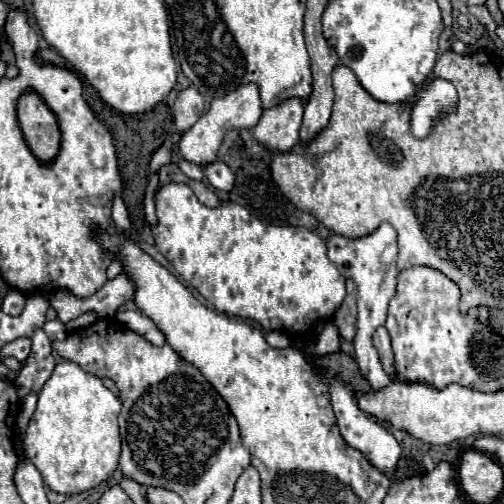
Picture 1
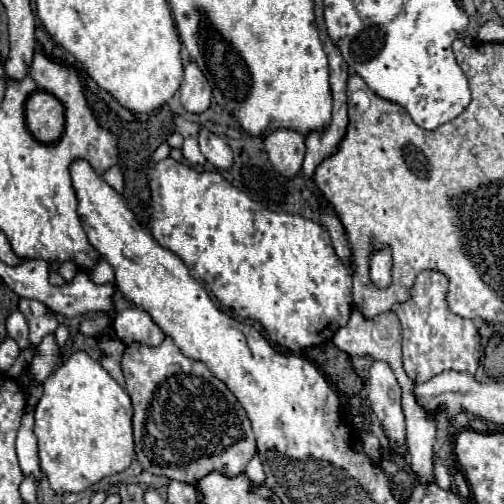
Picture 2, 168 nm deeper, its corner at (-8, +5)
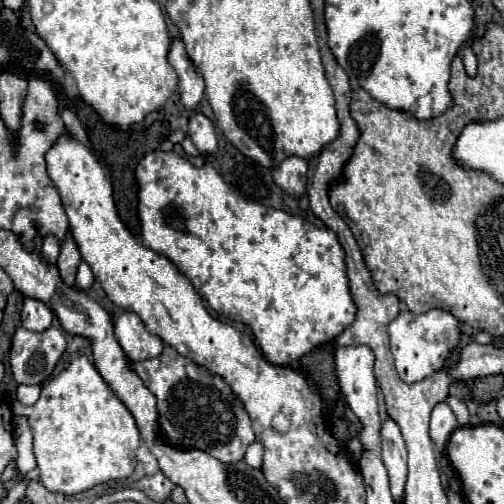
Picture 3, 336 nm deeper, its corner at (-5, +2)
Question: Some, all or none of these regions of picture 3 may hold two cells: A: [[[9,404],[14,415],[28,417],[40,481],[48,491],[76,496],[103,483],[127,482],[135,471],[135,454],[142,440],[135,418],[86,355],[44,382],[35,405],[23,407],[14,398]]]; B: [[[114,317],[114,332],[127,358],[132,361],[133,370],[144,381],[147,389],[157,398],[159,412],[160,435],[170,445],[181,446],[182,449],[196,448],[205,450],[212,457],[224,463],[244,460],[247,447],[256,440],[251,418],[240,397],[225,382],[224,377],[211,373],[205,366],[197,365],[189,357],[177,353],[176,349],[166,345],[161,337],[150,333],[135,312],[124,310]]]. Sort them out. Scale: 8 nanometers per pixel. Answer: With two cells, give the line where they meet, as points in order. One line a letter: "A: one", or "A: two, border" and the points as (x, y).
A: one
B: two, border (165, 344), (156, 356), (132, 362)

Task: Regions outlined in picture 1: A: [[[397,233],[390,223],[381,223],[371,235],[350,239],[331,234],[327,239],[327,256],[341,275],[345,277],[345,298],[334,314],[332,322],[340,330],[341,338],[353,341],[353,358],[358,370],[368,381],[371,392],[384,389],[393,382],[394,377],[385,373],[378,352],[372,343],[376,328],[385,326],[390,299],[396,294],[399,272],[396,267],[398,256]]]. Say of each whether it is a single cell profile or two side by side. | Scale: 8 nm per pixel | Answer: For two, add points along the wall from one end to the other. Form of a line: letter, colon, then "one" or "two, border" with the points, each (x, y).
A: two, border (345, 278), (349, 277), (355, 283), (356, 288), (356, 332), (353, 340)

